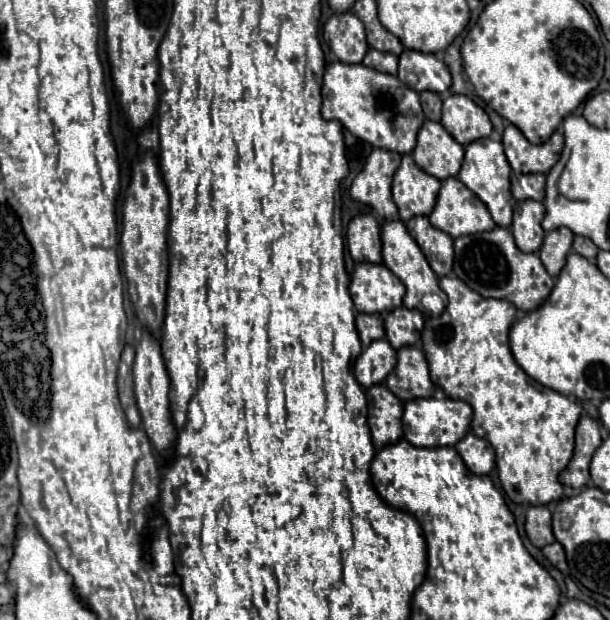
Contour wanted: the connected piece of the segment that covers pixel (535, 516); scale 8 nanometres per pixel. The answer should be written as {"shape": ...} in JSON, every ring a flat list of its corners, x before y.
{"shape":[[547,505,529,507,527,519,525,519,525,531,527,531,529,541,539,549,555,541,553,529,551,529,551,511]]}

